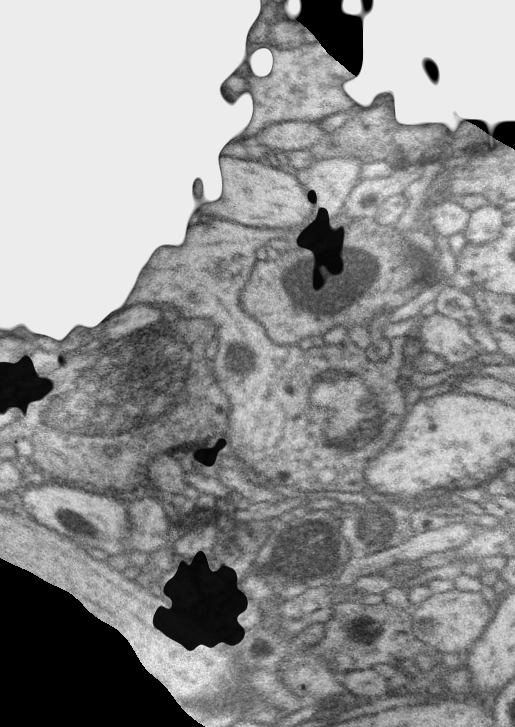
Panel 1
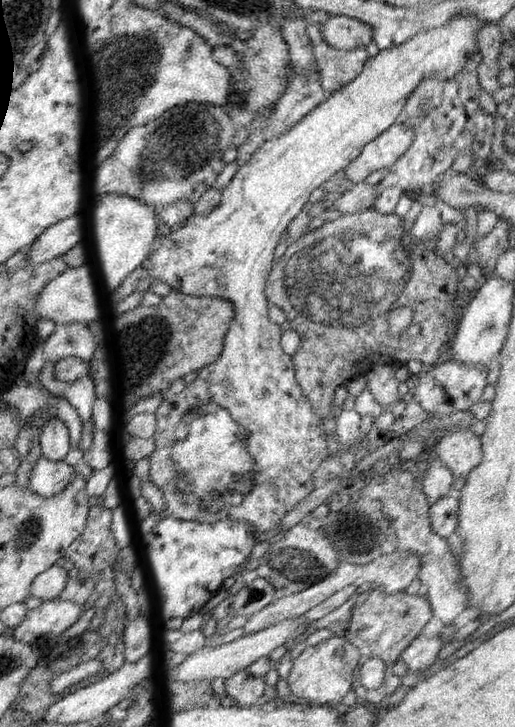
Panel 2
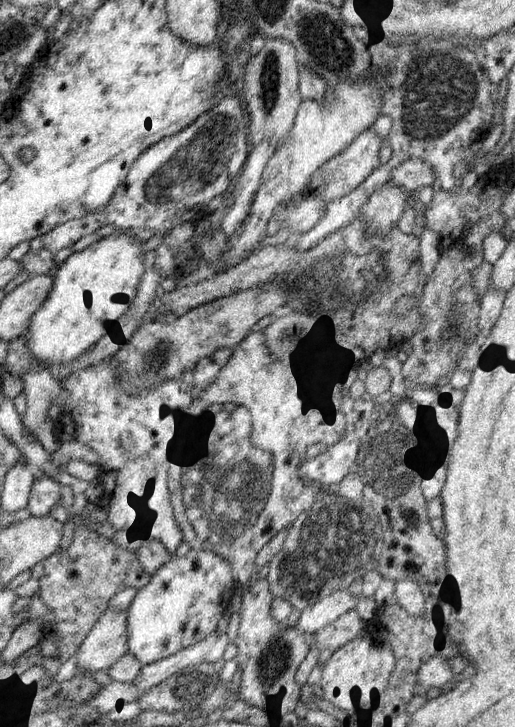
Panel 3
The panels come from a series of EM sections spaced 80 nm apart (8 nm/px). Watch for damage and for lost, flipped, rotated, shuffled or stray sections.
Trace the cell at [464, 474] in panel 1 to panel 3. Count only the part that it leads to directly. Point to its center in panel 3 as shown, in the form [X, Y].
[186, 603]

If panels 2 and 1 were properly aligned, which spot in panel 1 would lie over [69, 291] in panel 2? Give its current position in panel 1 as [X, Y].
[340, 171]

